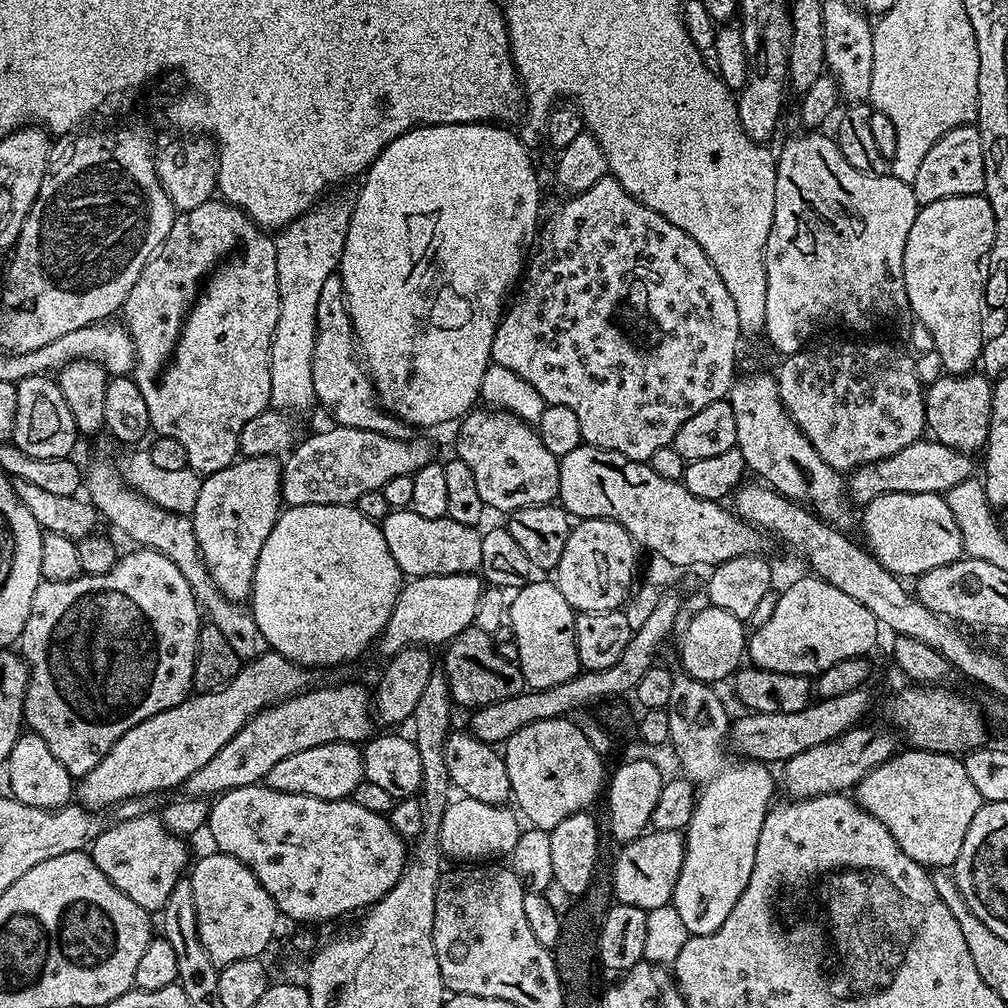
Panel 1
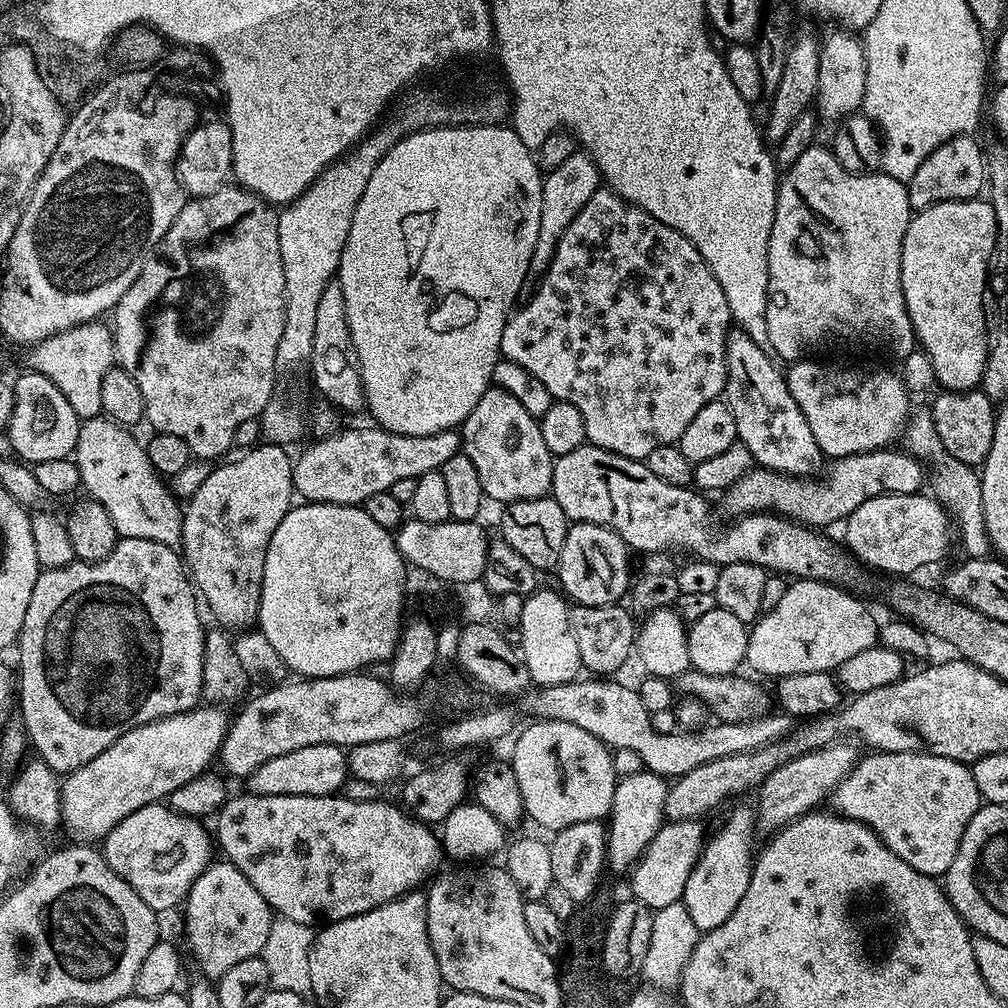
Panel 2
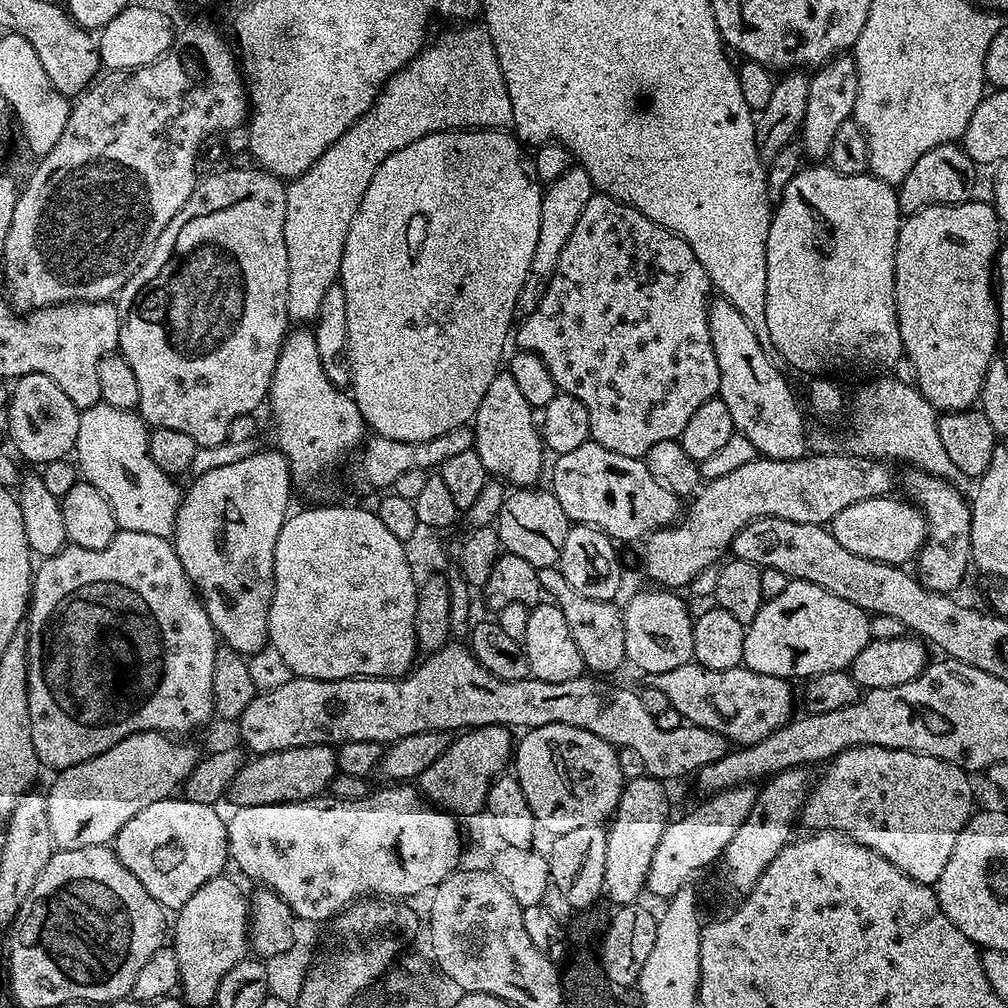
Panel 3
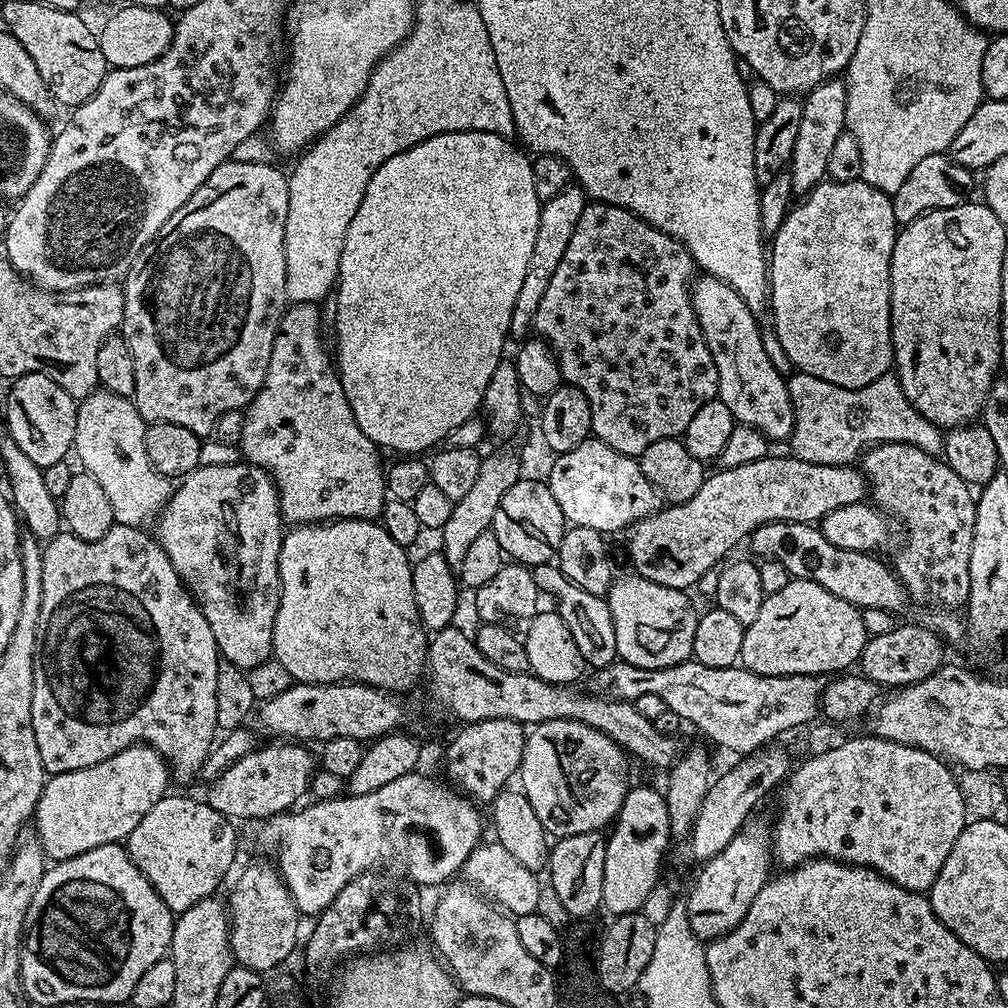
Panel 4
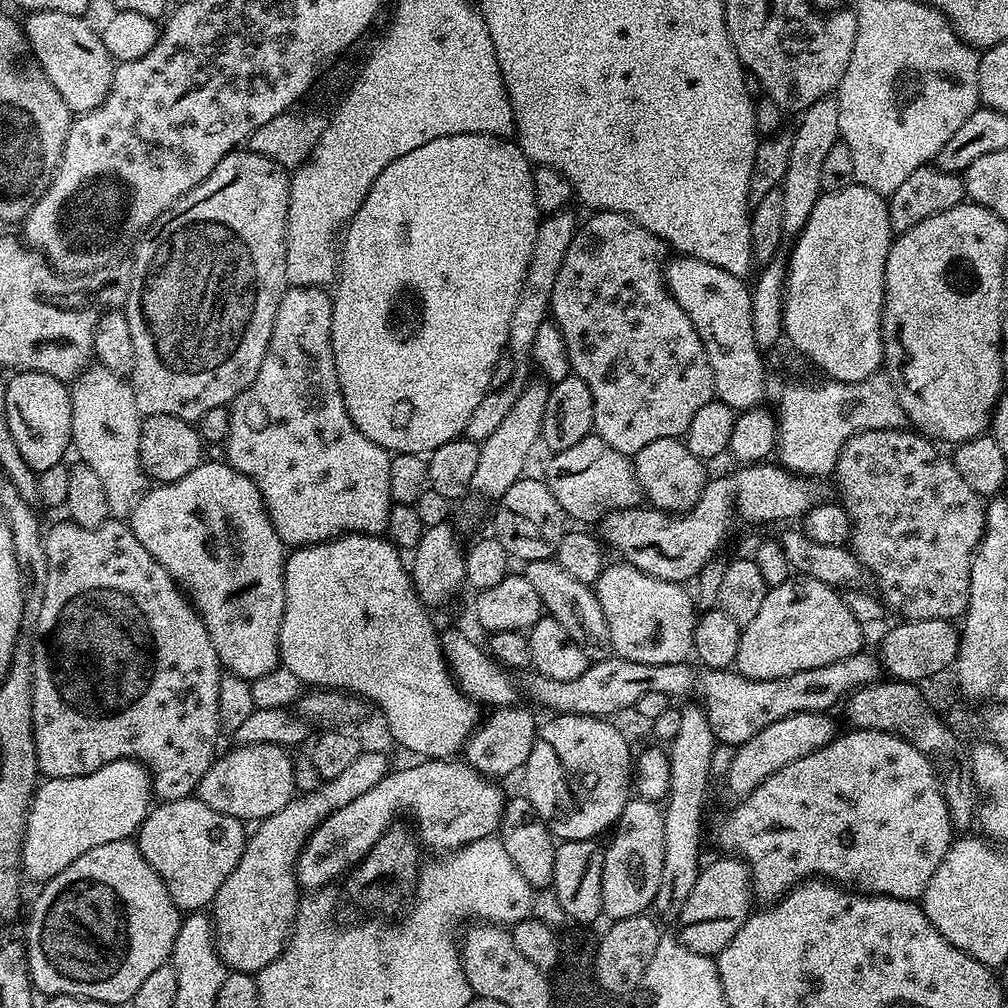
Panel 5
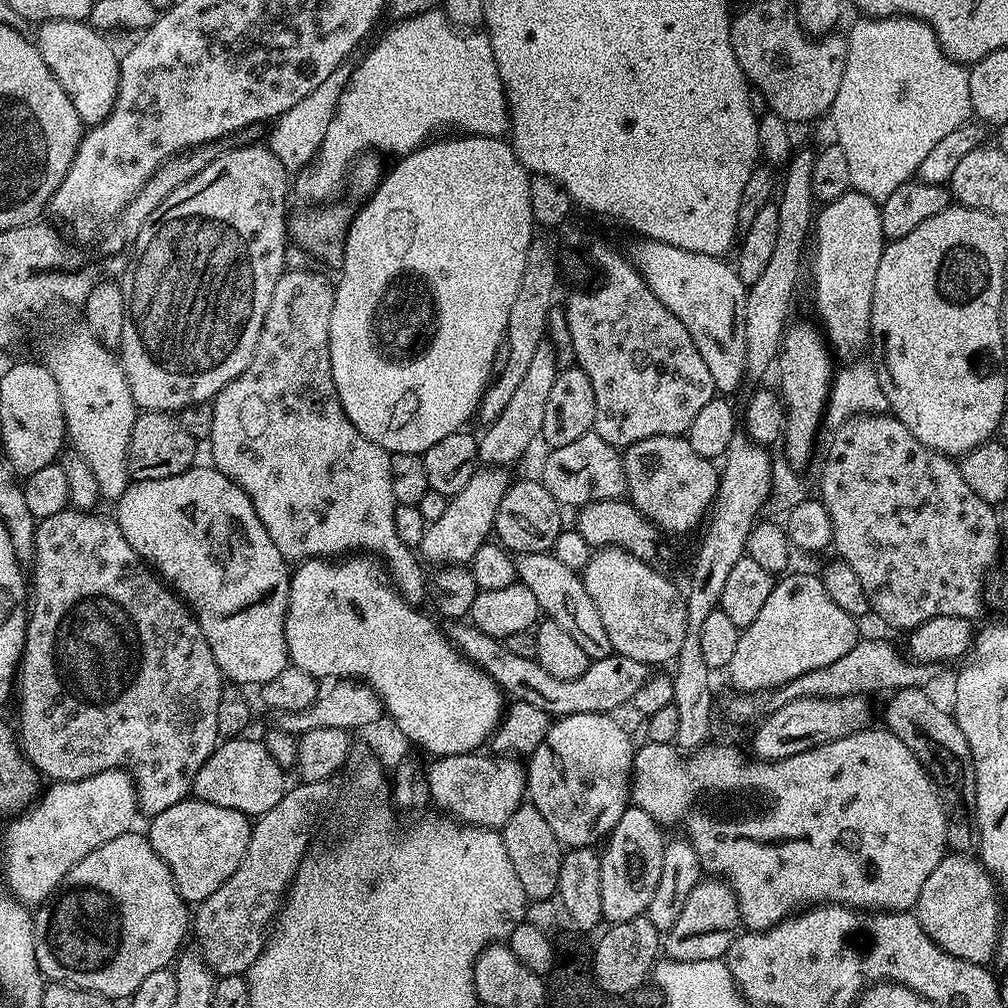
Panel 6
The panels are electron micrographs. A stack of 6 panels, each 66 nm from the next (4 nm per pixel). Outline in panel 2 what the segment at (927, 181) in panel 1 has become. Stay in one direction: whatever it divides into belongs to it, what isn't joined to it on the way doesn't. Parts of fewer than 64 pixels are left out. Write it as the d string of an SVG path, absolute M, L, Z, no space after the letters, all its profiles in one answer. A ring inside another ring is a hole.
M972 134L950 138L950 142L938 146L938 150L934 150L934 154L918 166L914 178L906 182L910 206L914 210L929 208L947 200L975 200L985 191L986 152L982 146L980 149L976 138Z

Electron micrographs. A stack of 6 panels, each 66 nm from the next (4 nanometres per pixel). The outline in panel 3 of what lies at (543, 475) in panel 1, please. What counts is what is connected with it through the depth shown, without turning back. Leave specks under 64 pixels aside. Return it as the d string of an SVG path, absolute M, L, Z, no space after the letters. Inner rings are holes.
M507 370L497 372L490 382L482 402L478 406L471 425L474 450L482 458L482 466L489 477L511 486L513 489L535 485L544 468L546 449L541 429L532 421L534 409L526 402L518 382Z

